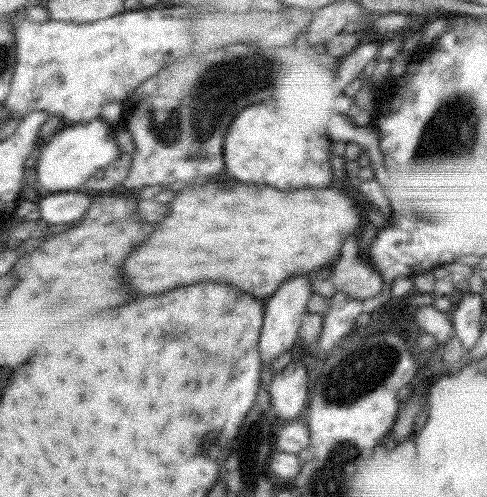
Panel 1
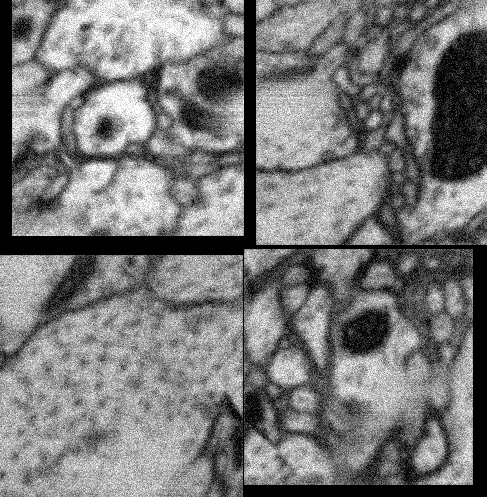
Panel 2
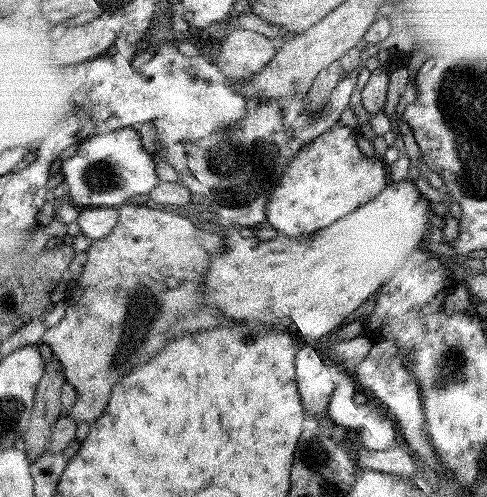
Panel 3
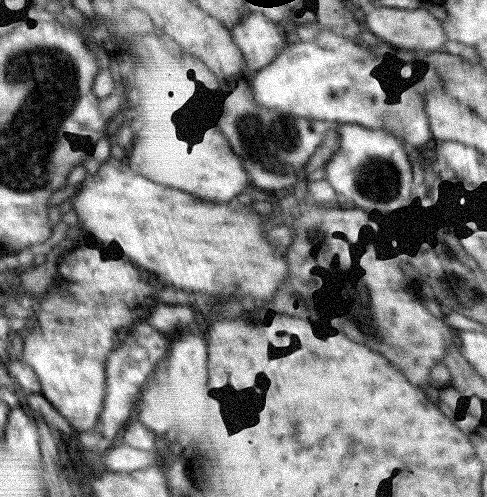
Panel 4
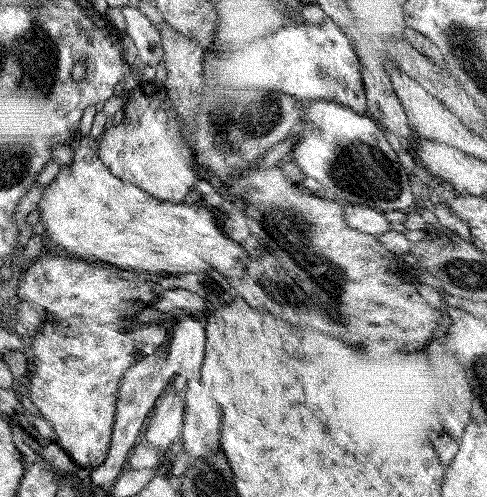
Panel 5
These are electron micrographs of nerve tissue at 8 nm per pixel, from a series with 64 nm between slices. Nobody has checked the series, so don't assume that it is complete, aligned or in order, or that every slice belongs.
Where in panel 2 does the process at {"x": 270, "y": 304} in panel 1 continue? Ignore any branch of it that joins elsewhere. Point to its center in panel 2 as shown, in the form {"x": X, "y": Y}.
{"x": 265, "y": 328}

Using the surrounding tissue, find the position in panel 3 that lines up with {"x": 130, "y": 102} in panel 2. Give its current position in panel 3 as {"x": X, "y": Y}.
{"x": 121, "y": 155}

